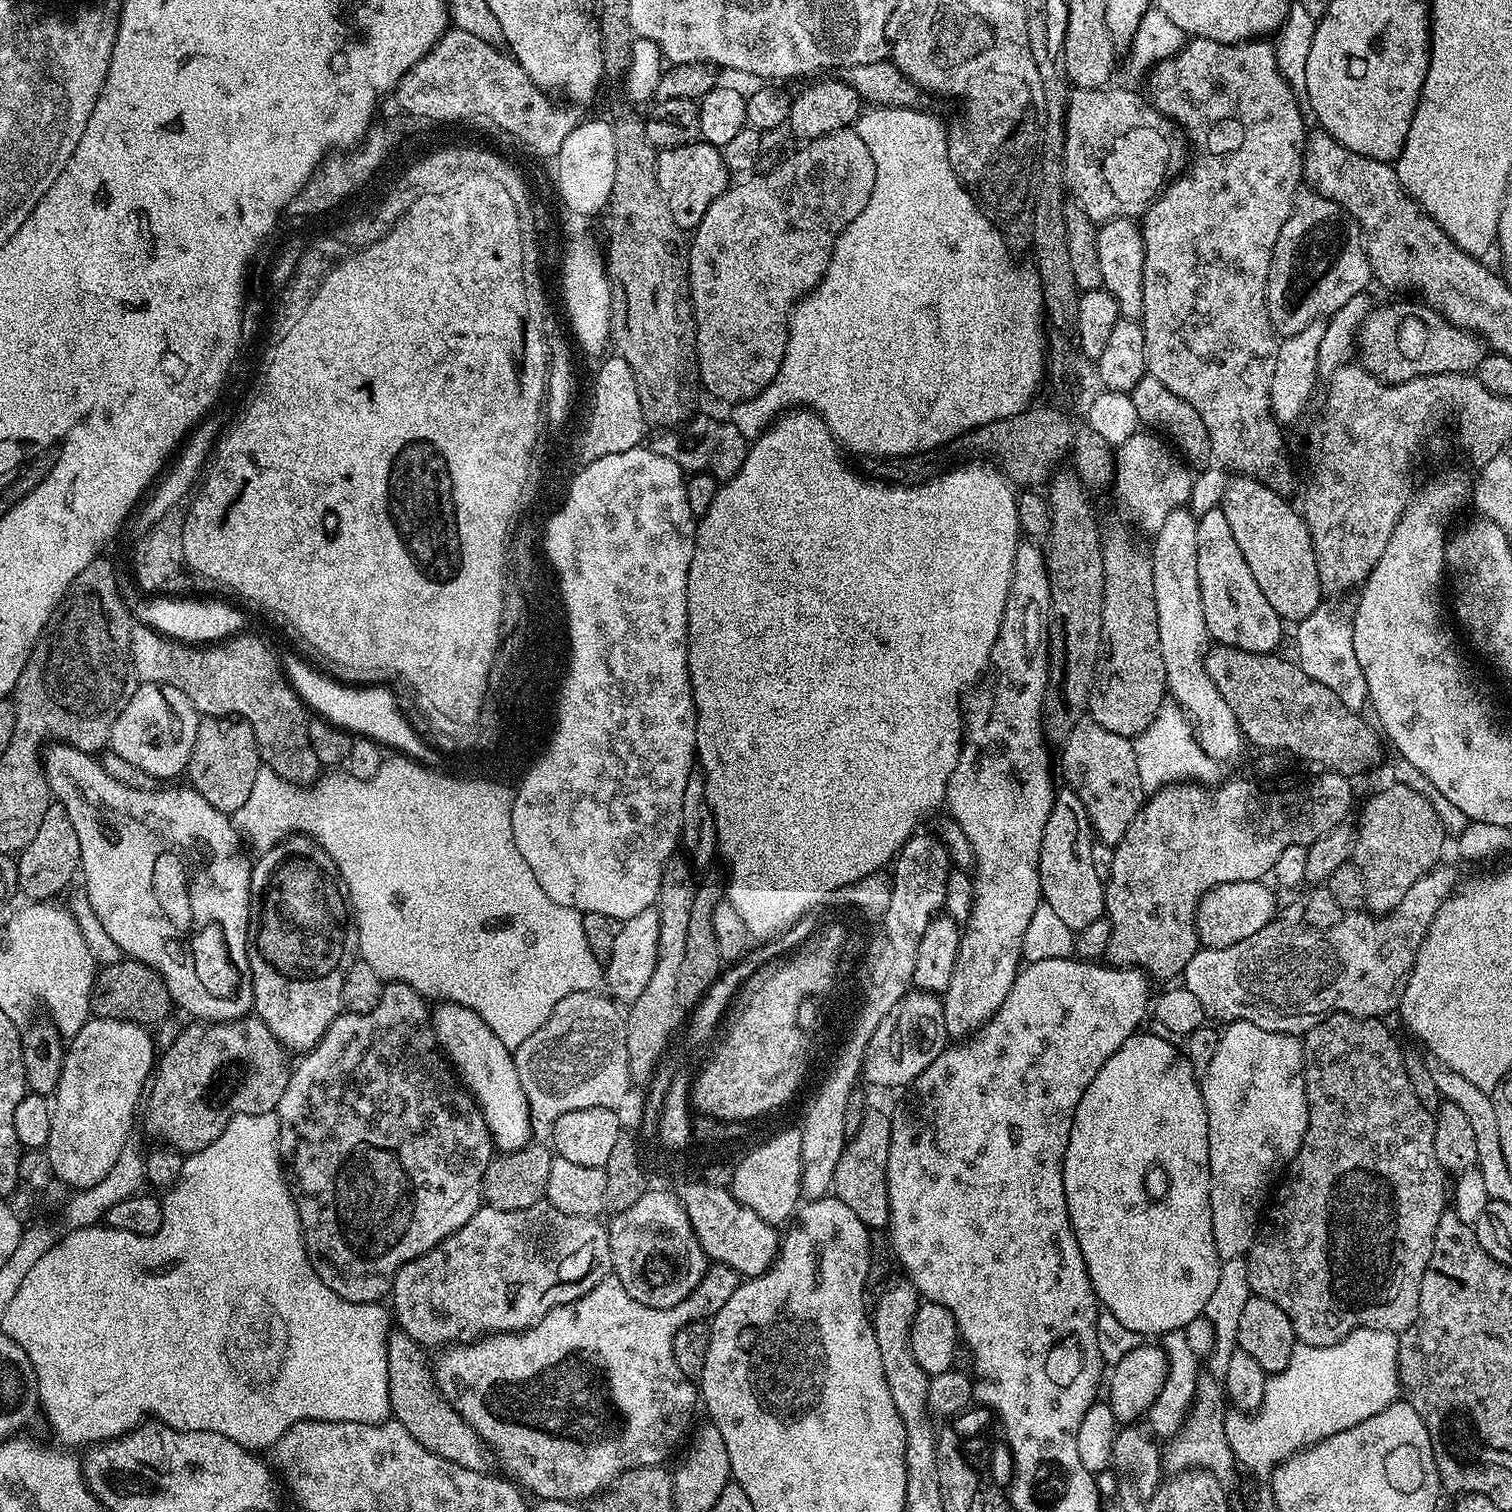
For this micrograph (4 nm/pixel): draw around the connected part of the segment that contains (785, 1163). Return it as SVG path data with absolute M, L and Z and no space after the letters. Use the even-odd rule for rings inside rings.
M792 1131L780 1139L772 1141L768 1148L752 1153L744 1164L735 1163L731 1169L733 1198L742 1206L754 1210L758 1218L773 1226L780 1226L783 1220L791 1221L802 1200L800 1179L802 1178L802 1144ZM800 1200L800 1201L799 1201ZM797 1203L797 1204L796 1204Z

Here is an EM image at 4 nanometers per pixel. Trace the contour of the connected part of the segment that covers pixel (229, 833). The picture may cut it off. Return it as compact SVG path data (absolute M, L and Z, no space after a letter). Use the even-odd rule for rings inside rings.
M52 742L43 749L42 763L44 765L44 773L46 774L46 782L48 789L52 791L55 803L61 804L66 810L66 814L70 818L70 822L74 826L74 834L78 834L78 846L80 847L80 867L79 871L84 873L86 878L86 891L90 896L90 903L94 908L98 920L102 922L102 926L106 928L107 934L110 934L114 942L119 946L121 953L125 957L142 962L146 966L153 968L156 973L164 980L166 990L172 996L172 1003L177 1009L181 1008L184 1012L189 1012L192 1018L200 1022L215 1022L217 1020L239 1020L240 1017L249 1015L253 1011L254 1005L252 1003L252 975L250 974L250 966L248 965L248 904L252 901L250 894L250 878L252 877L253 861L248 860L249 853L246 851L245 845L242 843L242 837L236 830L236 825L230 819L229 813L222 810L214 810L214 806L210 806L210 802L206 802L206 798L202 798L202 794L198 794L190 786L183 786L184 788L168 788L172 786L160 786L155 791L150 789L140 790L131 789L130 786L124 786L122 782L114 782L114 778L110 778L110 774L106 774L106 770L101 766L99 759L92 752L84 752L80 748L75 748L69 744L62 744L59 742Z

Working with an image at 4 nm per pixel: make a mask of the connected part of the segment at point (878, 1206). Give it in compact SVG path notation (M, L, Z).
M873 1106L865 1117L862 1126L858 1127L856 1135L845 1143L842 1158L838 1158L838 1170L834 1170L832 1192L869 1230L887 1229L890 1214L890 1198L886 1186L886 1162L890 1158L890 1130L892 1129L891 1115L886 1111L879 1112L879 1107Z

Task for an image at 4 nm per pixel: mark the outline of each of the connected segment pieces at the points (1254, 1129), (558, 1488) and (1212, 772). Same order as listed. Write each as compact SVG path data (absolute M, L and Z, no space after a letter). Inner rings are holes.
M1233 1020L1225 1028L1228 1029L1223 1029L1220 1032L1220 1041L1218 1042L1218 1050L1214 1054L1214 1059L1210 1061L1210 1066L1202 1074L1202 1091L1204 1093L1206 1114L1208 1115L1208 1141L1210 1142L1210 1214L1212 1215L1212 1229L1214 1230L1214 1246L1221 1261L1247 1257L1262 1223L1262 1213L1269 1203L1270 1189L1277 1183L1276 1175L1279 1172L1281 1175L1285 1165L1298 1154L1308 1125L1308 1099L1304 1089L1303 1043L1295 1035L1287 1032L1262 1030L1262 1026L1254 1026L1254 1022L1246 1022L1245 1020Z
M713 1263L705 1272L702 1280L698 1282L698 1286L694 1286L694 1290L690 1294L686 1294L686 1298L682 1298L682 1302L678 1302L678 1306L651 1308L642 1306L642 1302L634 1302L634 1298L630 1298L630 1294L626 1294L620 1279L615 1274L610 1274L606 1278L602 1278L602 1282L598 1282L598 1286L594 1286L594 1290L590 1290L585 1296L574 1302L550 1310L538 1323L533 1324L530 1328L525 1328L523 1332L493 1332L481 1336L479 1340L450 1344L439 1349L435 1353L436 1362L434 1358L436 1385L441 1394L450 1402L450 1406L454 1406L454 1410L458 1410L460 1417L484 1439L484 1443L488 1445L493 1457L498 1461L499 1467L501 1464L509 1472L505 1473L525 1493L533 1492L533 1497L542 1500L591 1501L601 1495L624 1472L628 1472L632 1468L663 1465L664 1459L675 1450L676 1443L680 1439L682 1439L681 1441L685 1439L686 1433L689 1431L688 1423L692 1420L692 1411L695 1410L696 1404L698 1408L698 1388L690 1377L682 1374L682 1370L678 1370L678 1362L674 1362L674 1338L678 1334L678 1330L682 1330L682 1326L686 1326L690 1322L711 1321L712 1317L718 1314L718 1310L722 1310L722 1306L726 1306L730 1294L734 1294L734 1290L738 1290L740 1283L742 1283L740 1273L725 1264Z
M1165 703L1142 735L1135 737L1138 758L1138 778L1142 778L1145 793L1159 792L1166 784L1199 782L1211 785L1217 779L1221 765L1206 755L1194 735L1194 725L1183 708L1175 703Z

